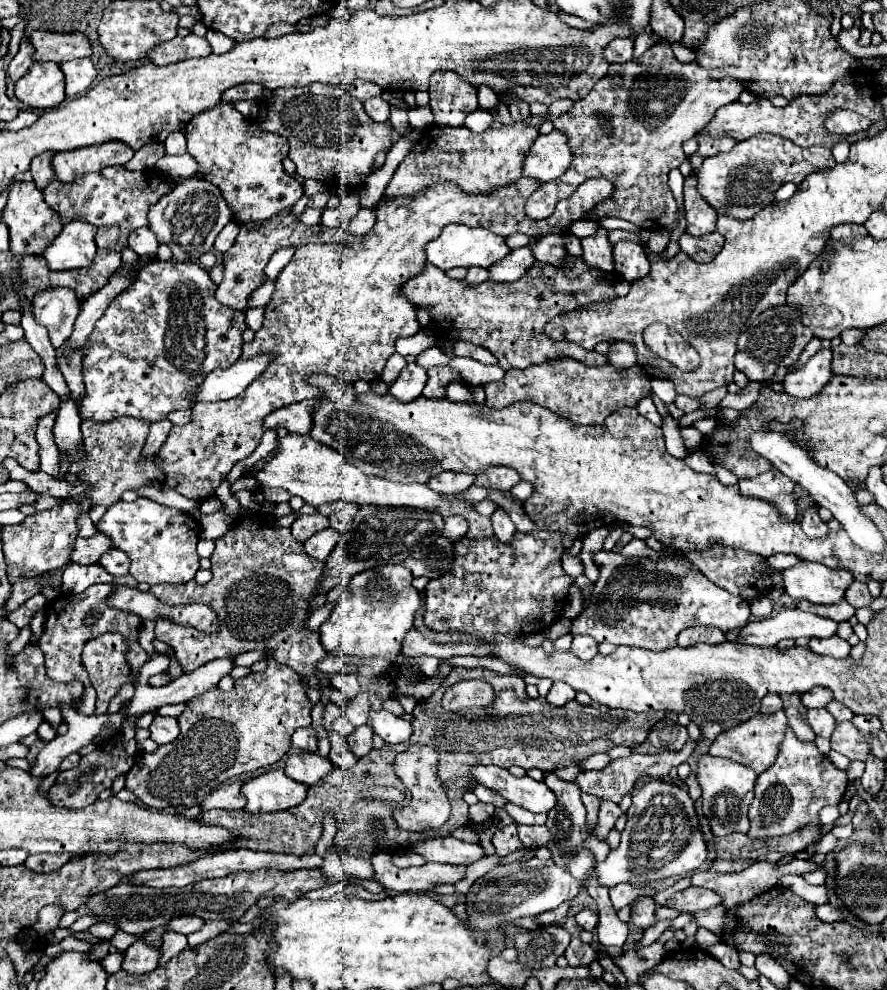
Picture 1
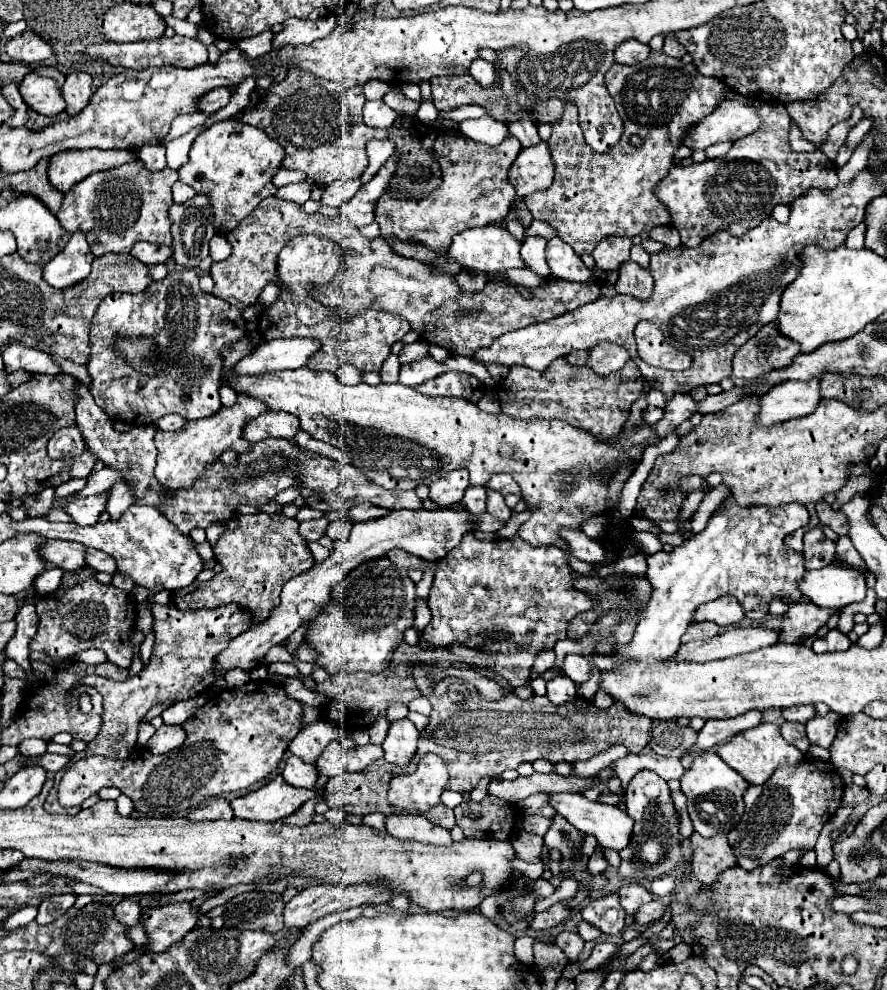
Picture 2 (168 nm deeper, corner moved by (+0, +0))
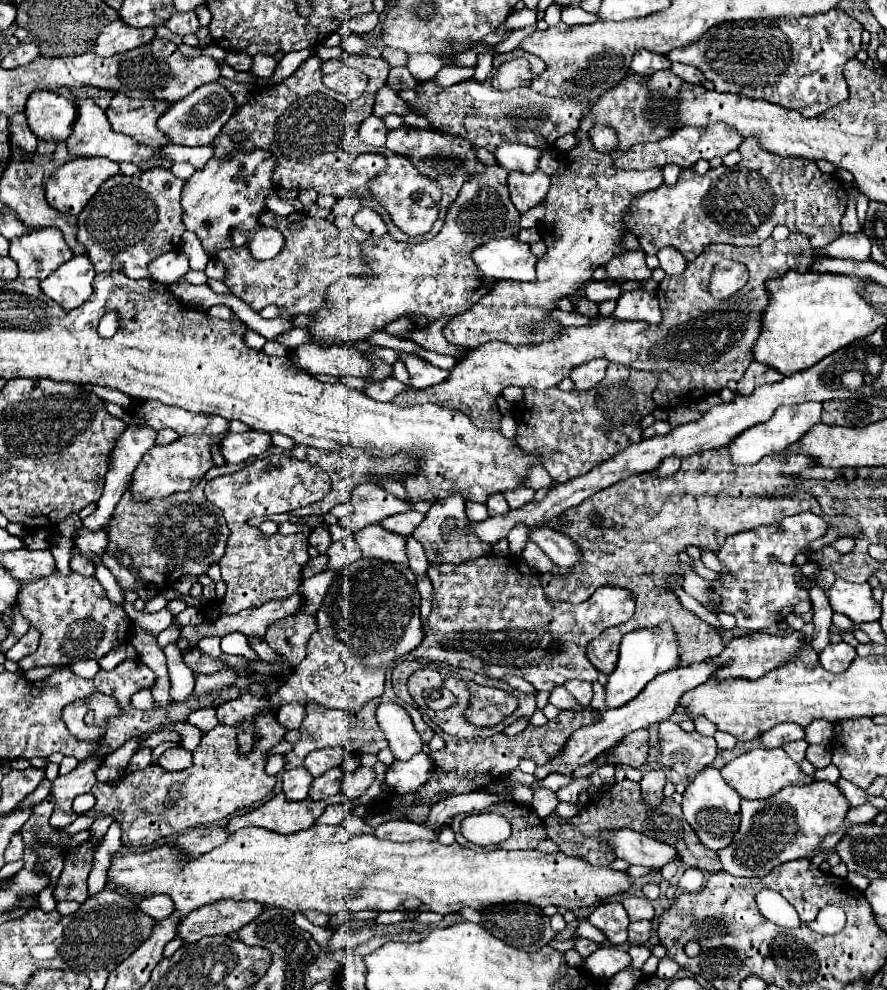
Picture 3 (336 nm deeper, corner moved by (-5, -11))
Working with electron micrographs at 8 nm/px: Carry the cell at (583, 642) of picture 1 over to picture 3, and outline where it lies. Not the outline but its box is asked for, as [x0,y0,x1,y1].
[565,680,593,708]

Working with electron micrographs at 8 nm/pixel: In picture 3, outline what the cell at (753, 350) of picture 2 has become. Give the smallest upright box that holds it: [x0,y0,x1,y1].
[737,362,783,396]

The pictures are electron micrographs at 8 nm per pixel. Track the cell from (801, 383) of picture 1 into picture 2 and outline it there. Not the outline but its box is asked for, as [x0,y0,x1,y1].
[758,377,820,425]

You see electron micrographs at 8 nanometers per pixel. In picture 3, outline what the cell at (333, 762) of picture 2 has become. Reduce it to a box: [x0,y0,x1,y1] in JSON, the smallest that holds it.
[309,768,343,800]

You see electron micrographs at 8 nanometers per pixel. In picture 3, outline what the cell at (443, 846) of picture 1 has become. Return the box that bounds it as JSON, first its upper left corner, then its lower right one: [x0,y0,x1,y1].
[373,820,437,842]

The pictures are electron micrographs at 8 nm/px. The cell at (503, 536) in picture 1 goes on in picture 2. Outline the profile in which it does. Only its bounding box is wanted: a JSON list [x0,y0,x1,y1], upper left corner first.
[488,489,512,521]

